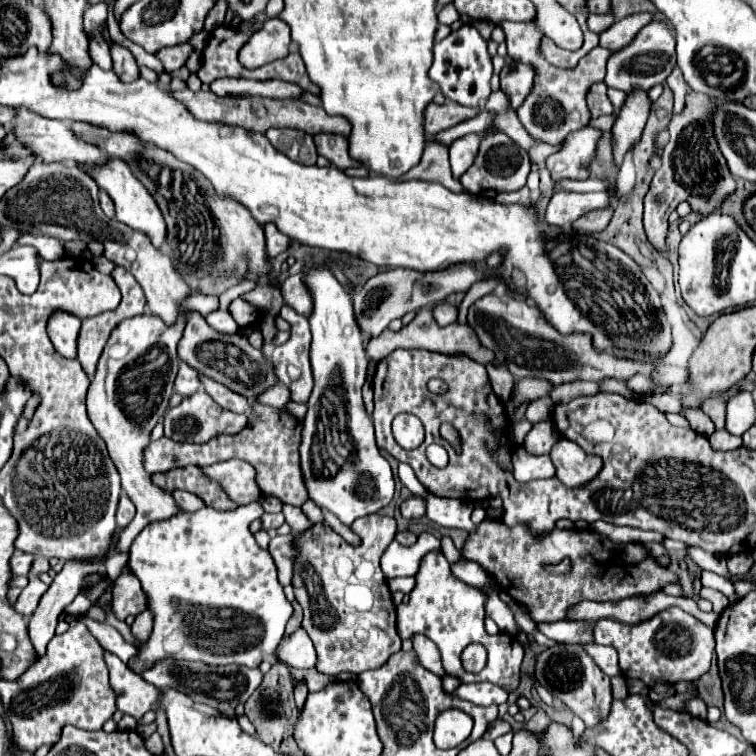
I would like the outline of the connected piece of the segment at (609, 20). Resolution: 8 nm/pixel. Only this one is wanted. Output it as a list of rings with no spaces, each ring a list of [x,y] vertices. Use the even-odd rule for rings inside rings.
[[[589,15],[589,19],[587,19],[587,25],[593,33],[603,33],[613,23],[615,23],[613,15]]]

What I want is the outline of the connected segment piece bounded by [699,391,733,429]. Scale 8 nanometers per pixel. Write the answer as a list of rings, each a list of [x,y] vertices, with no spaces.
[[[729,391],[727,395],[721,397],[711,397],[711,399],[703,399],[699,409],[715,423],[715,429],[723,429],[725,425],[725,399],[733,395],[733,391]]]

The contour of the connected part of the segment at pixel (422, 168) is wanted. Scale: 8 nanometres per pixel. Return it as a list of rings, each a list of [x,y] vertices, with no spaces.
[[[433,141],[425,147],[421,161],[403,177],[399,177],[399,181],[411,181],[411,179],[419,179],[419,181],[435,181],[445,185],[449,191],[453,193],[467,193],[467,189],[463,189],[463,185],[451,177],[451,169],[449,169],[449,157],[447,157],[447,147],[443,147],[441,143]]]

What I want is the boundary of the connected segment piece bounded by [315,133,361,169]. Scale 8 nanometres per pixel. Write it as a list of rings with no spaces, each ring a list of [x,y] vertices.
[[[319,133],[319,135],[315,135],[315,145],[317,145],[317,153],[327,157],[339,169],[359,167],[361,165],[359,161],[351,159],[351,155],[349,155],[349,141],[343,135]]]

